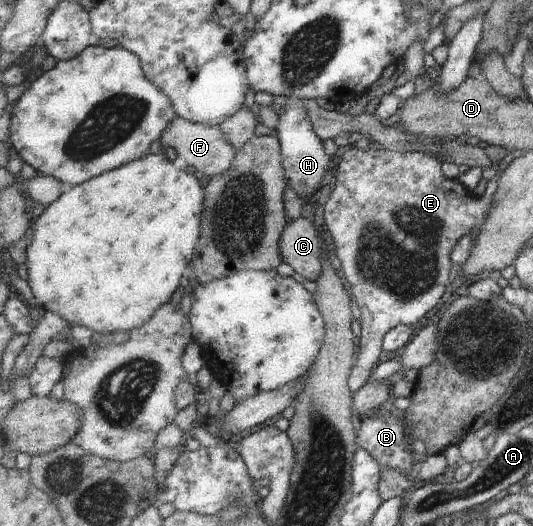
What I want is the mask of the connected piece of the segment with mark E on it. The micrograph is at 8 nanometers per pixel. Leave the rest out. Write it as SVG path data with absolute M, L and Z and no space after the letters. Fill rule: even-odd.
M349 146L341 152L341 160L337 166L337 185L335 190L327 203L325 210L325 229L330 234L331 242L336 244L337 256L339 257L341 273L346 276L353 288L355 301L360 305L361 309L361 335L359 339L360 351L358 355L358 364L354 367L353 375L351 378L351 387L354 393L364 388L374 374L374 368L380 364L386 357L385 339L387 334L398 328L400 325L408 325L416 327L422 324L426 319L426 314L431 314L432 310L440 304L440 300L444 298L444 294L448 292L448 285L450 284L450 276L452 276L452 250L456 248L456 244L464 238L464 234L470 232L470 226L480 226L486 224L487 212L489 209L489 202L491 196L496 189L497 181L495 178L487 182L487 189L485 190L482 198L472 196L469 190L466 190L464 183L460 179L448 178L442 172L443 161L435 155L431 155L426 151L396 151L388 149L388 146L380 150L368 149L367 151L360 150L360 148Z

